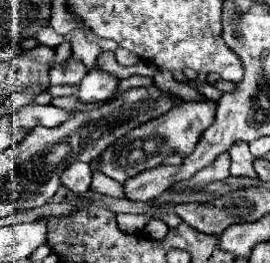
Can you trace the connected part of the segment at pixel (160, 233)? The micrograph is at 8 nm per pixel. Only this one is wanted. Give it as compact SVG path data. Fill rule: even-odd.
M151 219L145 227L145 233L151 239L163 239L167 235L167 231L169 231L169 227L161 219Z

